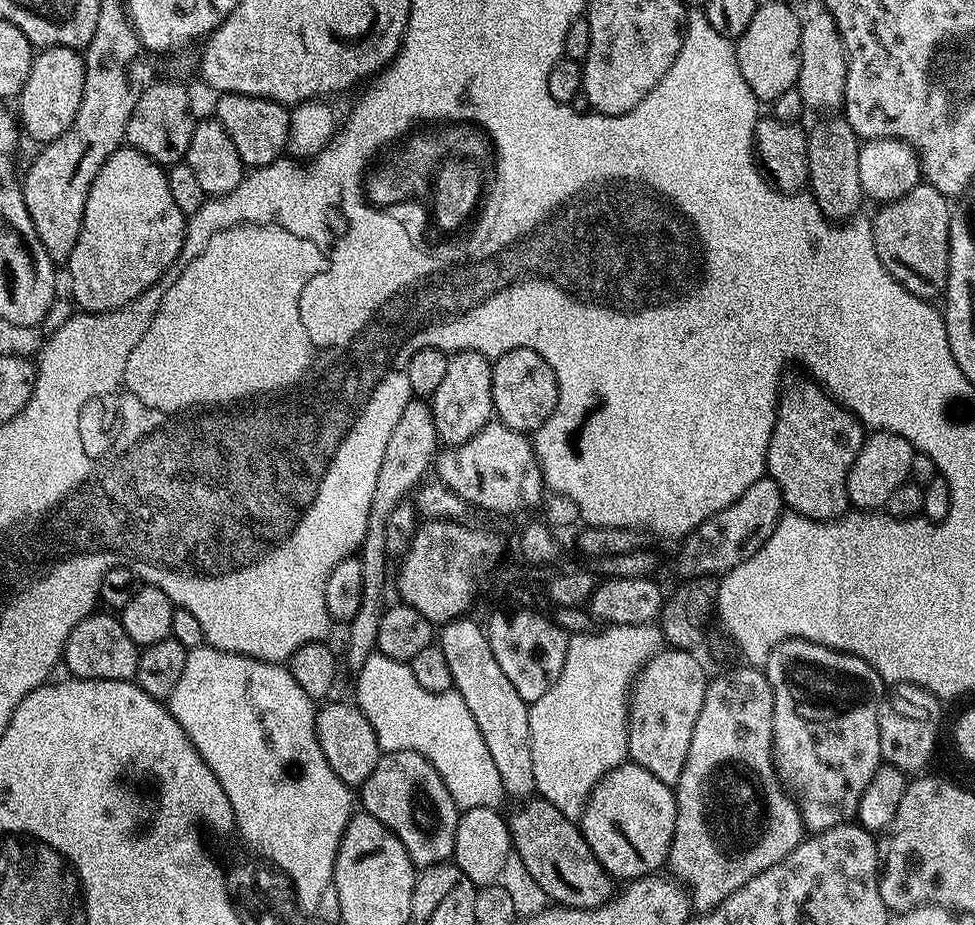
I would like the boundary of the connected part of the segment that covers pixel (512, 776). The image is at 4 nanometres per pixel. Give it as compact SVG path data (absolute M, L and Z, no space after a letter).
M469 618L451 620L438 632L438 643L446 662L450 666L450 678L454 691L466 702L474 722L478 722L478 731L494 758L498 778L502 778L505 797L523 802L536 792L534 782L534 758L530 746L530 707L514 690L513 684L502 674L502 666L494 659L494 650L490 650L487 631L480 628Z

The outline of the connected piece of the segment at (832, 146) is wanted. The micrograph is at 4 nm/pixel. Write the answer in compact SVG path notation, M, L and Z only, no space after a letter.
M828 114L813 126L808 138L808 184L812 196L818 202L822 214L833 222L847 222L857 215L860 203L866 197L862 190L862 178L858 178L858 154L862 143L854 134L850 122L843 115Z

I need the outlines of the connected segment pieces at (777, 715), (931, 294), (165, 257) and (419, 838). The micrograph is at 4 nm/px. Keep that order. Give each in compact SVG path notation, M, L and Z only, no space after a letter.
M783 640L770 654L766 665L766 675L772 693L774 694L774 734L772 735L772 755L776 762L776 771L781 780L798 797L800 817L804 820L805 829L809 833L825 832L839 824L847 824L853 819L858 810L858 802L862 802L862 790L870 786L870 778L874 778L874 770L878 770L882 763L880 743L878 742L878 714L880 702L884 698L886 682L877 674L873 664L868 664L862 658L850 655L849 652L839 652L809 640Z
M921 182L914 186L914 190L910 190L906 194L902 194L902 198L897 200L887 201L883 205L884 208L877 214L876 220L871 221L872 237L874 238L874 246L878 250L878 258L882 258L882 266L886 266L886 270L890 270L890 274L895 278L899 284L906 286L906 290L915 296L921 296L923 300L932 302L937 298L935 296L943 297L948 286L948 263L950 262L950 222L952 221L954 212L953 209L948 209L950 204L949 197L942 195L938 190L934 190L934 186L930 186L927 182Z
M121 146L98 170L86 198L82 230L74 250L66 262L72 279L72 296L86 312L115 312L134 302L147 288L152 288L164 277L169 266L178 258L184 245L186 218L170 194L167 171L146 154Z
M410 750L401 752L385 752L380 757L378 766L374 766L374 774L366 778L366 782L359 785L358 800L362 803L363 811L369 816L378 818L382 826L386 826L400 839L406 854L410 854L412 863L417 869L430 868L434 864L443 864L453 859L455 850L455 831L458 830L458 822L461 813L456 807L454 798L450 798L450 790L438 778L438 770L422 758L422 754L414 754Z

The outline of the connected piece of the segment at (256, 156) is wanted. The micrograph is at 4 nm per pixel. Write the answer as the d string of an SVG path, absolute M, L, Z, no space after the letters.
M223 93L216 104L214 119L230 134L230 142L234 142L234 150L238 150L238 158L249 169L264 168L285 155L288 147L287 134L290 130L289 109L277 100L254 98L242 94Z

